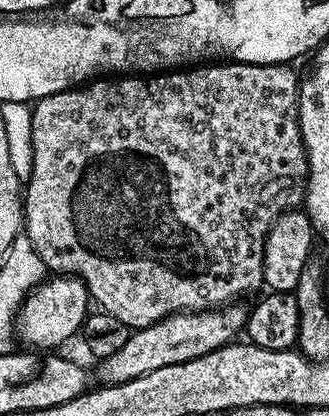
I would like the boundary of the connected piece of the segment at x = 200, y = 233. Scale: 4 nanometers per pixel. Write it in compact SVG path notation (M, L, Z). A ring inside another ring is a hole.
M204 63L198 67L188 67L182 71L164 71L158 75L119 75L114 79L95 79L90 83L84 83L78 87L72 87L54 93L48 97L41 97L34 102L31 110L32 119L32 159L29 162L31 178L25 181L25 196L23 197L23 229L26 237L33 245L33 250L41 257L41 262L47 271L55 275L70 275L79 277L85 283L87 296L92 302L95 301L102 312L113 315L113 319L121 319L128 329L144 329L158 321L164 321L174 313L188 311L202 311L205 309L217 309L226 307L243 299L246 293L251 293L255 288L263 285L263 248L267 232L271 225L282 213L288 209L299 209L304 204L307 196L307 152L305 143L301 139L299 130L299 82L291 70L292 66L287 63L278 65L244 65L242 63Z

